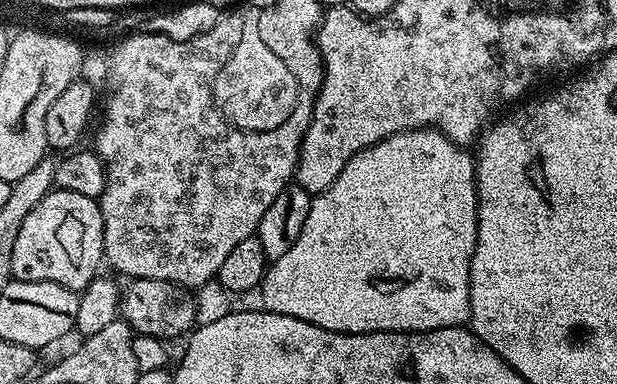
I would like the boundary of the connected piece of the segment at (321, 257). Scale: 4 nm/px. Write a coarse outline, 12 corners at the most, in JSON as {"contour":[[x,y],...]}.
{"contour":[[360,149],[260,304],[336,333],[469,321],[474,154]]}

